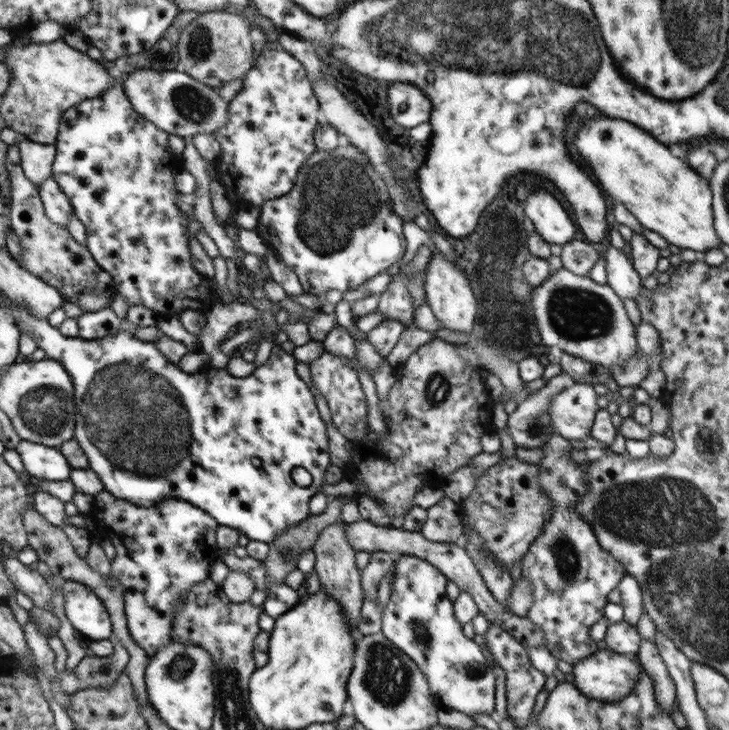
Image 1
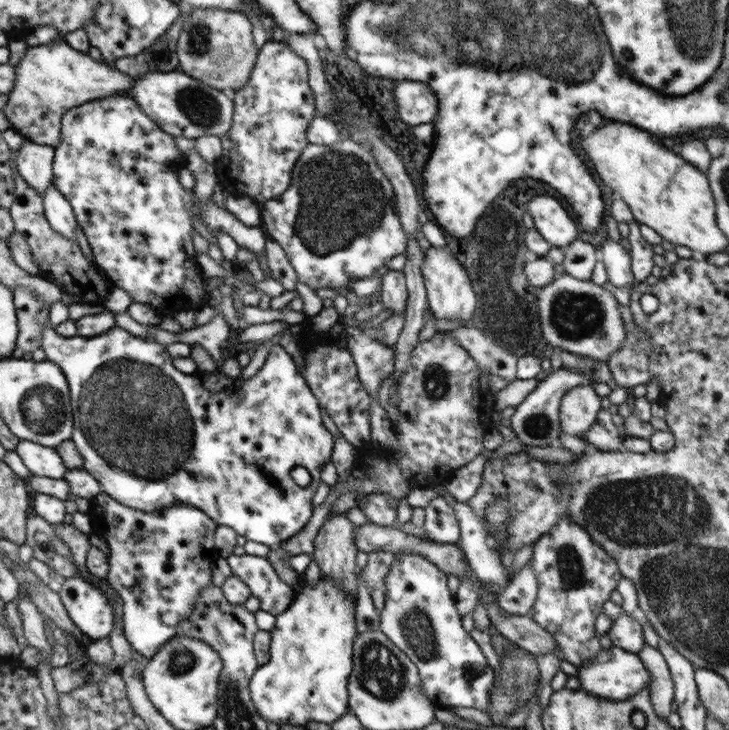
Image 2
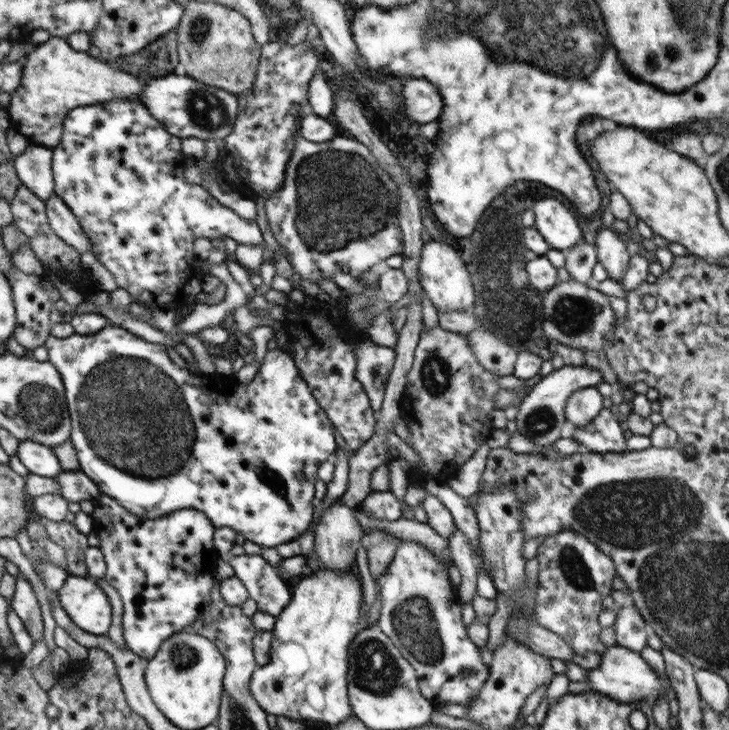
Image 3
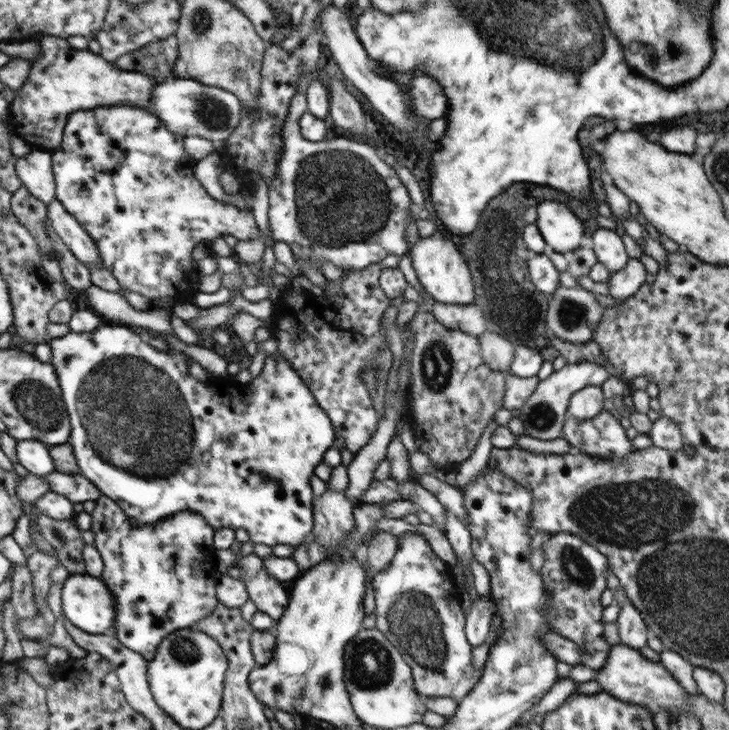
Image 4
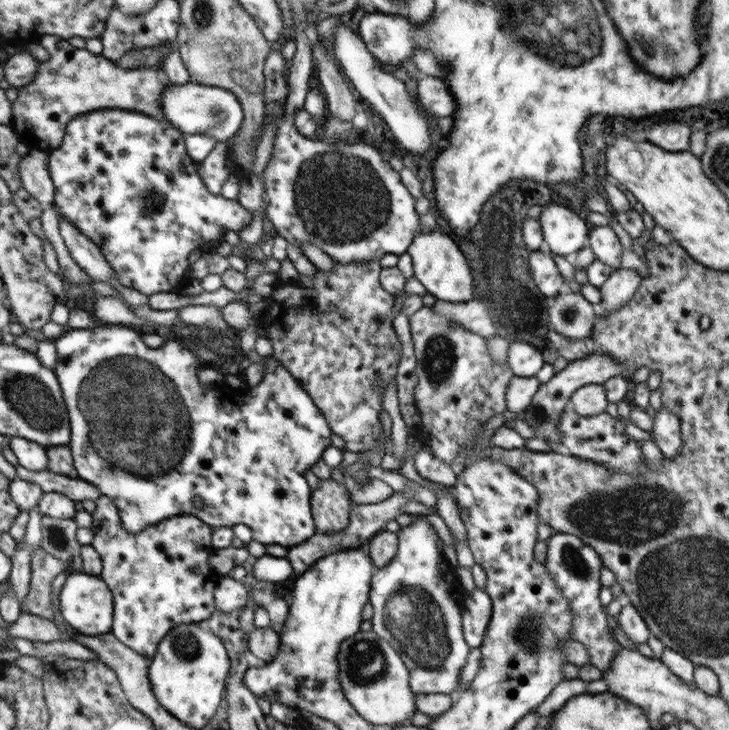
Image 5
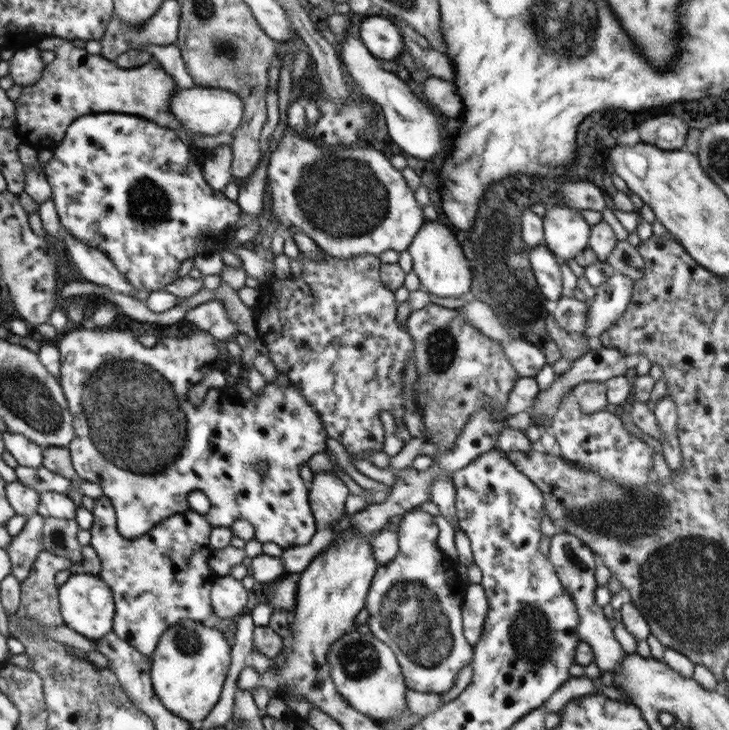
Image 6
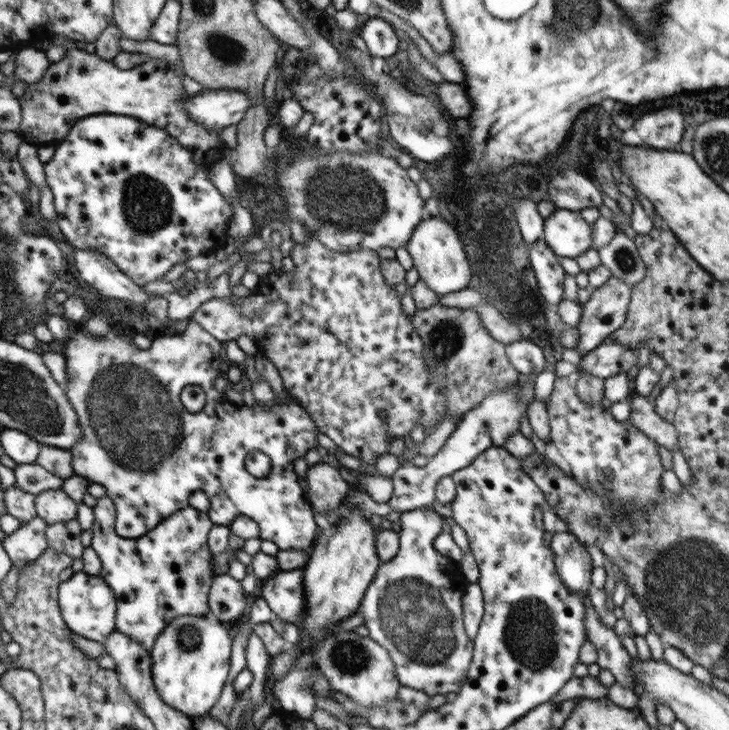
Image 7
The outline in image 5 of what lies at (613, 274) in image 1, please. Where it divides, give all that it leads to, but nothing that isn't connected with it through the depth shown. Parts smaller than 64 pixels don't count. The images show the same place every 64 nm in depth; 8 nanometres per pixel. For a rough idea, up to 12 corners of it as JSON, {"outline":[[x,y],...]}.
{"outline":[[609,225],[589,232],[588,246],[599,260],[620,268],[623,247]]}

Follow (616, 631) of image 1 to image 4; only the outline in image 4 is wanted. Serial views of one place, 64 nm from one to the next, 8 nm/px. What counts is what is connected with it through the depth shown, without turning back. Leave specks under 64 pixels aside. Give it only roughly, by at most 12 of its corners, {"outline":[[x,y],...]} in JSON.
{"outline":[[622,604],[615,621],[621,645],[647,646],[649,628],[638,609]]}

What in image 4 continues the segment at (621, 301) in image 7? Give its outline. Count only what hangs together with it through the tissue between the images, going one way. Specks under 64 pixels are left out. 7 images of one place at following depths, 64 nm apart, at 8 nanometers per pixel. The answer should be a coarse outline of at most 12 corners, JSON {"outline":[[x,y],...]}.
{"outline":[[640,259],[611,275],[610,294],[624,300],[643,286],[646,269]]}

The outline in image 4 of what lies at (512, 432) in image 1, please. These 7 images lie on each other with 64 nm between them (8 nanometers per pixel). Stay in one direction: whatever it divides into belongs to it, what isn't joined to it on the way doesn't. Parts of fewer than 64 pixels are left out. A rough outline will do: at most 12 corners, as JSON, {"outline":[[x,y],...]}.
{"outline":[[567,364],[520,410],[524,435],[555,440],[570,398],[601,387],[608,364]]}

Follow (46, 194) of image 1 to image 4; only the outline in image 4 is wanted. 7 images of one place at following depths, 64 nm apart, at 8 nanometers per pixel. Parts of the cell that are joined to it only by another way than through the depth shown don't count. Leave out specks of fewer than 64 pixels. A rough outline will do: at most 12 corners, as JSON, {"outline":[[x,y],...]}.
{"outline":[[56,198],[47,218],[72,254],[88,268],[100,268],[94,240]]}

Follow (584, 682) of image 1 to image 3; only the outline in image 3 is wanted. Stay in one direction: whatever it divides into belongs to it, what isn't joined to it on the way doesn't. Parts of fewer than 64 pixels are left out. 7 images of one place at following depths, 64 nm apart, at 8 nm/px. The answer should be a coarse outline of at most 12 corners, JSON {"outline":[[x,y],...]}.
{"outline":[[607,648],[585,681],[623,703],[675,694],[640,653]]}

